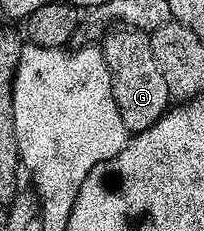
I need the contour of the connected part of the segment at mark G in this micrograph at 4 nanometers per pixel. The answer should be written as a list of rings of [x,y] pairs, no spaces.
[[[128,27],[110,29],[113,30],[106,35],[105,42],[100,42],[99,48],[107,63],[107,71],[111,75],[115,107],[130,134],[142,133],[169,112],[169,88],[163,79],[163,71],[159,71],[159,63],[155,63],[155,55],[149,42],[150,34]]]

